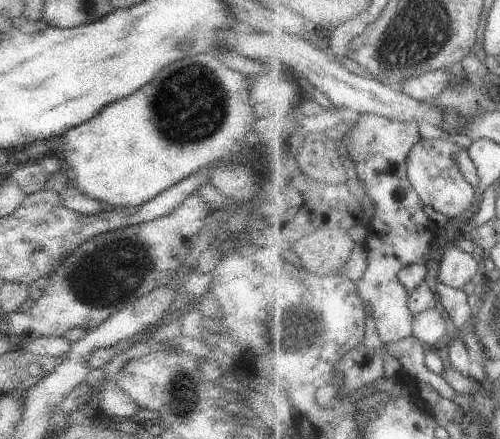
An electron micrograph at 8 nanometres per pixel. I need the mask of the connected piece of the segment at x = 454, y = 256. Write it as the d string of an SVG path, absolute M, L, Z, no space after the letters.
M454 245L442 253L439 281L453 288L464 289L478 275L478 269L483 269L481 259L475 253L467 253Z

